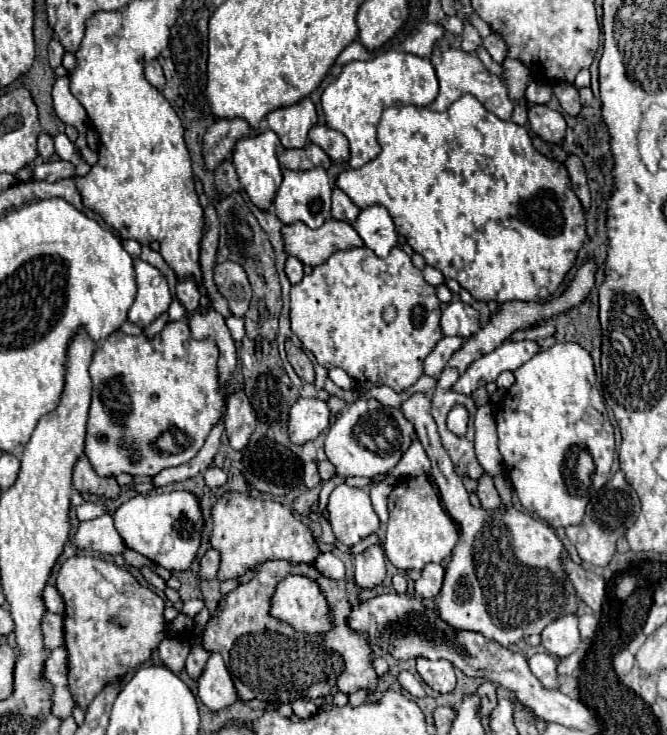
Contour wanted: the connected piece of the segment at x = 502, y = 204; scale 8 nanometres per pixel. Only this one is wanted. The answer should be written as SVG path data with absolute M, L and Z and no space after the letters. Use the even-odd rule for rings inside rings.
M467 94L467 98L459 98L457 102L453 102L445 112L431 112L429 108L415 108L415 106L393 106L393 108L385 108L381 122L377 126L377 141L381 146L381 154L367 162L365 166L353 170L343 170L335 184L341 188L333 188L333 204L331 204L331 216L335 220L345 220L351 222L355 220L355 216L359 214L359 208L367 208L371 204L383 204L393 222L395 222L395 230L397 234L403 234L409 242L409 246L419 252L425 262L437 270L443 272L445 278L453 278L461 284L461 288L465 288L467 292L471 292L471 296L475 300L495 300L495 302L511 302L511 300L545 300L547 296L551 296L557 286L563 282L565 274L569 272L569 268L575 262L575 256L585 240L585 210L581 210L581 200L577 198L577 194L571 188L571 180L565 166L557 160L549 160L547 156L543 156L541 152L537 152L533 148L531 136L527 132L525 126L519 126L511 120L501 120L497 118L493 112L489 112L475 96Z

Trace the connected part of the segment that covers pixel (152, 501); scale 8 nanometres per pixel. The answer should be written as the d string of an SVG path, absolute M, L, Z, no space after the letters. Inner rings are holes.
M175 490L163 494L137 494L117 508L115 528L127 548L147 556L151 562L171 570L185 572L191 568L203 536L203 514L199 498L189 490Z

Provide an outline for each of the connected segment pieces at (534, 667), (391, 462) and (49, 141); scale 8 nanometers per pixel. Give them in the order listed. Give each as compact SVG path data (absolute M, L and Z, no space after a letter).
M535 654L529 658L531 664L531 672L543 682L545 688L555 690L557 688L557 662L549 656L549 654Z
M357 398L329 428L325 438L325 454L335 466L337 476L373 478L389 472L399 462L399 456L403 456L411 444L411 436L413 424L403 418L401 410L383 406L375 398Z
M41 132L39 134L39 138L37 138L37 148L39 148L39 154L43 156L43 158L49 158L49 156L53 156L53 138L49 136L49 134L45 134L45 132Z

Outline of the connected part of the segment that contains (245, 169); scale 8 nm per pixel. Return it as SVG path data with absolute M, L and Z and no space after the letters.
M263 130L263 132L253 132L249 136L243 136L235 142L233 148L233 164L235 170L239 174L241 186L245 188L245 192L249 194L251 202L255 206L259 206L261 210L267 210L279 184L281 184L281 168L279 168L279 154L283 152L283 146L277 138L277 134L273 130Z

